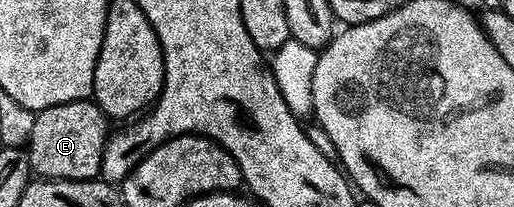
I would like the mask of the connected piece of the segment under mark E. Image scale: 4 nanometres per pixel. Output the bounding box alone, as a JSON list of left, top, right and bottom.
[28,99,112,180]

